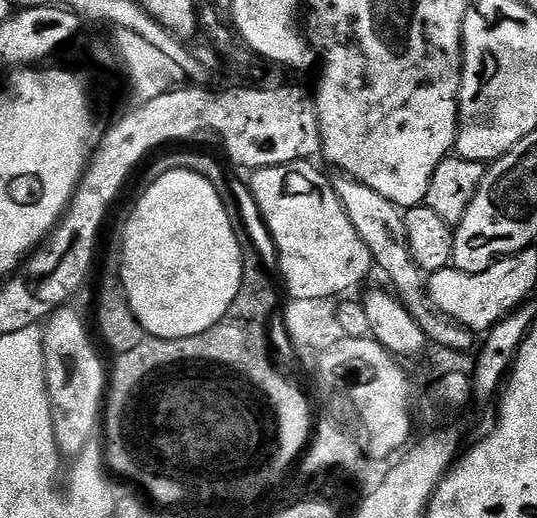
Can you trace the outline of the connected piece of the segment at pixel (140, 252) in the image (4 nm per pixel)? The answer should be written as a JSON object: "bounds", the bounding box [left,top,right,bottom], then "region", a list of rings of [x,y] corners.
{"bounds":[119,169,245,342],"region":[[[168,169],[162,177],[152,182],[153,186],[142,195],[125,225],[125,238],[121,241],[121,261],[119,260],[119,276],[121,286],[125,288],[125,294],[129,300],[131,311],[136,315],[137,322],[150,337],[161,338],[165,342],[177,339],[187,339],[188,336],[199,335],[215,323],[219,323],[233,306],[233,301],[241,290],[241,280],[245,274],[245,265],[241,261],[241,248],[235,231],[231,231],[231,219],[228,208],[221,201],[221,194],[218,186],[210,178],[203,175],[195,175],[195,171],[183,171],[182,169]]]}

